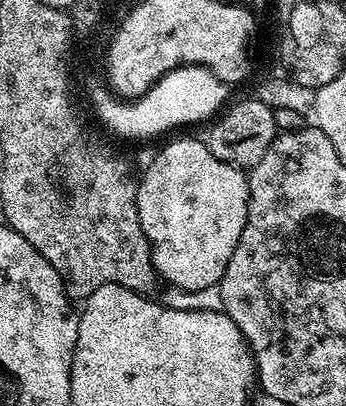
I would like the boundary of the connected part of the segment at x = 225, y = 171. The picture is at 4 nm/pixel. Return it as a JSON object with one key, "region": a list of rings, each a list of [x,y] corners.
{"region":[[[171,140],[151,160],[151,165],[144,170],[143,176],[138,177],[139,193],[137,194],[137,214],[141,218],[141,230],[145,230],[145,238],[151,244],[151,257],[156,273],[163,276],[172,288],[181,290],[205,290],[218,285],[219,279],[225,274],[225,266],[229,266],[229,258],[233,258],[233,250],[241,238],[241,230],[247,221],[247,176],[240,169],[234,168],[231,164],[221,162],[207,149],[206,143],[199,140]]]}

